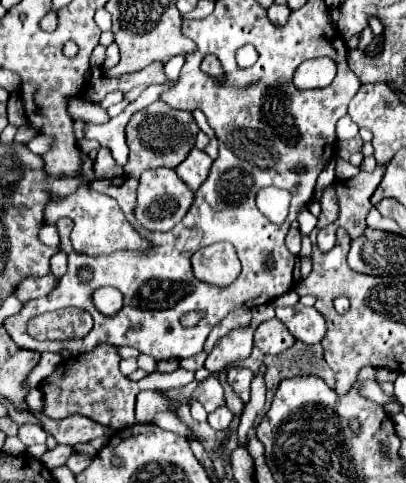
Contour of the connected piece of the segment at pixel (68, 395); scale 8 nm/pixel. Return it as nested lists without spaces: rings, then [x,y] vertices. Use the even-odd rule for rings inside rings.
[[[98,344],[96,352],[86,352],[78,358],[64,360],[46,380],[42,380],[42,392],[46,396],[44,414],[48,418],[66,418],[72,414],[82,414],[92,418],[94,422],[102,426],[112,428],[126,428],[132,426],[134,420],[134,400],[138,392],[156,388],[156,390],[168,390],[168,388],[180,388],[194,380],[194,372],[178,368],[170,374],[156,372],[140,382],[132,382],[128,376],[120,372],[120,354],[118,348],[112,344]]]

